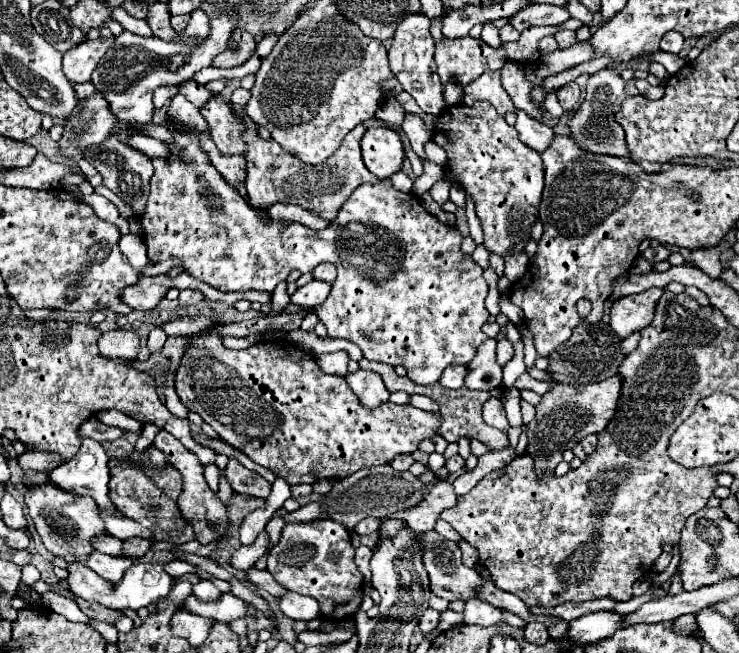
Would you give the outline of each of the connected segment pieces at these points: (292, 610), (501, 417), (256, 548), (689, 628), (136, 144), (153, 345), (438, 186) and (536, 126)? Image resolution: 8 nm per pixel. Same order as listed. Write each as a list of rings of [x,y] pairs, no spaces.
[[[286,593],[284,597],[280,597],[280,609],[286,617],[292,617],[296,621],[312,621],[312,619],[320,619],[320,605],[316,599],[306,597],[306,595],[298,595],[298,593]]]
[[[490,397],[486,403],[484,403],[484,421],[496,429],[500,429],[502,433],[508,433],[510,425],[508,425],[508,419],[506,419],[506,411],[502,407],[502,401],[498,397]]]
[[[264,529],[264,531],[260,531],[260,535],[256,537],[256,541],[254,541],[252,545],[240,547],[240,549],[232,555],[230,563],[232,563],[236,569],[246,571],[246,569],[250,569],[250,567],[256,563],[256,559],[258,559],[268,547],[270,547],[270,537],[268,537],[268,531]]]
[[[694,615],[678,617],[678,619],[674,621],[674,629],[676,629],[676,631],[682,631],[682,633],[694,633],[694,635],[700,635],[700,631],[698,631],[698,627],[696,627]]]
[[[135,134],[128,139],[128,144],[150,158],[162,157],[166,159],[170,156],[170,145],[150,136]]]
[[[160,327],[152,329],[150,335],[148,335],[148,349],[150,349],[150,353],[160,351],[160,347],[164,345],[164,341],[166,341],[166,333]]]
[[[436,181],[432,187],[430,187],[430,195],[432,195],[432,199],[436,201],[436,203],[444,203],[444,201],[448,201],[448,191],[450,191],[450,187],[452,185],[448,185],[448,181]]]
[[[516,111],[518,121],[516,121],[516,131],[520,133],[522,143],[526,143],[528,147],[536,149],[538,153],[544,153],[548,149],[548,145],[552,143],[554,137],[554,129],[550,125],[544,125],[528,115],[524,115],[524,111]]]

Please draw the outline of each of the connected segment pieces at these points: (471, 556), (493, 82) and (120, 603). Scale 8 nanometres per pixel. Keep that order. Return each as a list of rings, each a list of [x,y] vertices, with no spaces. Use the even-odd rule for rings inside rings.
[[[466,541],[460,543],[460,549],[462,549],[462,563],[464,563],[466,567],[476,569],[476,565],[478,565],[478,551],[476,551],[472,545],[468,545]]]
[[[486,71],[468,85],[468,91],[464,91],[464,103],[472,107],[476,101],[488,101],[490,105],[496,107],[500,115],[506,115],[508,111],[516,109],[508,99],[508,93],[500,87],[498,71]]]
[[[74,563],[68,565],[68,581],[70,581],[70,589],[74,595],[82,597],[82,599],[88,599],[88,601],[96,601],[108,609],[118,609],[118,611],[124,611],[124,609],[132,609],[132,611],[138,611],[140,607],[146,607],[150,605],[152,601],[160,601],[164,599],[172,587],[174,587],[174,579],[162,569],[162,565],[152,565],[152,563],[136,563],[132,565],[124,579],[120,579],[120,583],[112,583],[112,581],[106,581],[102,579],[100,575],[96,575],[92,569],[88,567],[76,567]]]

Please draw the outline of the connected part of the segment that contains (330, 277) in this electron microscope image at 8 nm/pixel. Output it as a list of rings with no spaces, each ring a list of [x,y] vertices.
[[[320,263],[314,271],[312,271],[314,279],[322,279],[322,281],[328,281],[328,283],[334,283],[336,279],[336,265],[332,263]]]

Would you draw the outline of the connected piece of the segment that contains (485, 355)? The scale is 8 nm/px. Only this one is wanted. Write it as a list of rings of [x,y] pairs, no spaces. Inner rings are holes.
[[[488,339],[468,363],[468,373],[464,379],[468,389],[492,391],[502,385],[502,367],[496,363],[496,341]]]

